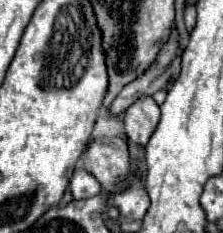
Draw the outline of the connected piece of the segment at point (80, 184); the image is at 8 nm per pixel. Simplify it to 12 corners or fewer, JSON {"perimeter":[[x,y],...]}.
{"perimeter":[[75,169],[69,189],[75,199],[101,193],[99,181]]}

